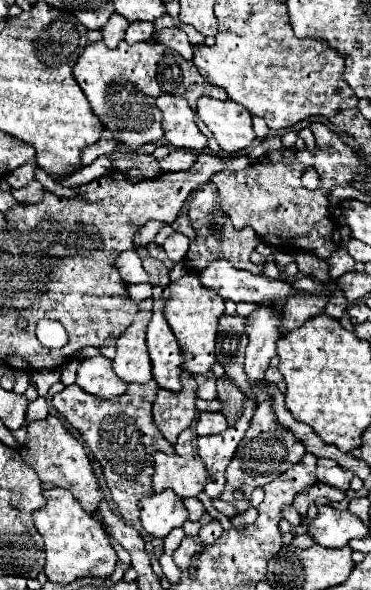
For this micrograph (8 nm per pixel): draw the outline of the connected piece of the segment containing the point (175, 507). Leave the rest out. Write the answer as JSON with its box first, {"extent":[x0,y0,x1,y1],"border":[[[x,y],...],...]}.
{"extent":[141,491,187,537],"border":[[[175,491],[155,493],[141,499],[141,523],[143,529],[153,537],[167,537],[171,529],[181,527],[187,521],[187,509],[183,499]]]}

